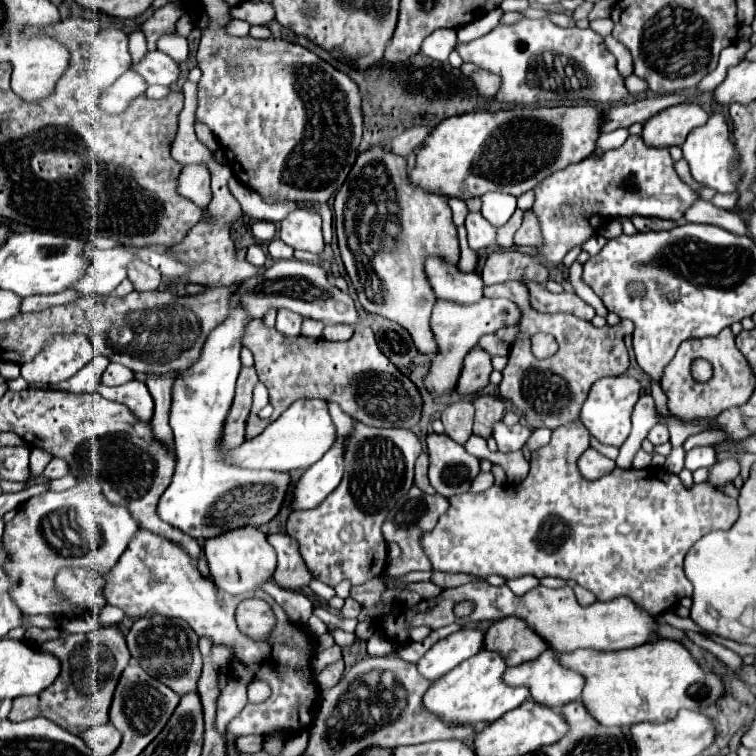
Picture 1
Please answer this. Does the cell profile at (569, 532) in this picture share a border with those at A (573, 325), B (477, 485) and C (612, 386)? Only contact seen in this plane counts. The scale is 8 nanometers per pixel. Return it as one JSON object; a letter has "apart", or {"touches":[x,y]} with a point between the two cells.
{"A":{"touches":[564,424]},"B":{"touches":[481,491]},"C":{"touches":[586,427]}}

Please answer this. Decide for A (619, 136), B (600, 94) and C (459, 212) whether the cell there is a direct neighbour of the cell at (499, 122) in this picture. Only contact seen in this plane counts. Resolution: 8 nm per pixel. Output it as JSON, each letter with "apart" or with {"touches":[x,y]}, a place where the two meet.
{"A":{"touches":[595,143]},"B":{"touches":[551,104]},"C":{"touches":[457,197]}}

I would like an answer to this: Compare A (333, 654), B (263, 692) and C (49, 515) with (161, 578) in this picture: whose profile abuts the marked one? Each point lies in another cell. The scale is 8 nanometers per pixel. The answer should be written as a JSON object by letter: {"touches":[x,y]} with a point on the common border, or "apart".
{"A":{"touches":[312,668]},"B":{"touches":[269,688]},"C":{"touches":[129,542]}}

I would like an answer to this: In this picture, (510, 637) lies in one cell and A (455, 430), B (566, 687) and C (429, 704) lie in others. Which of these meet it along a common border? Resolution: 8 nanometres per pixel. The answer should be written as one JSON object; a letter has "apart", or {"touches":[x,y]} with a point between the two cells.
{"A":"apart","B":{"touches":[528,660]},"C":{"touches":[498,653]}}

